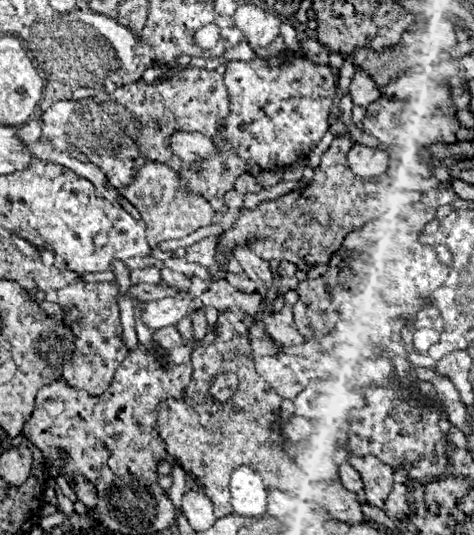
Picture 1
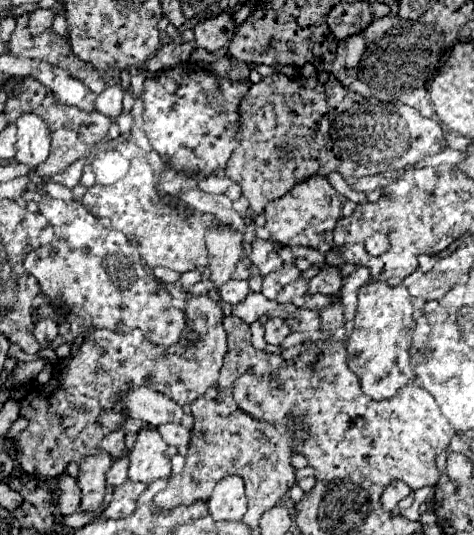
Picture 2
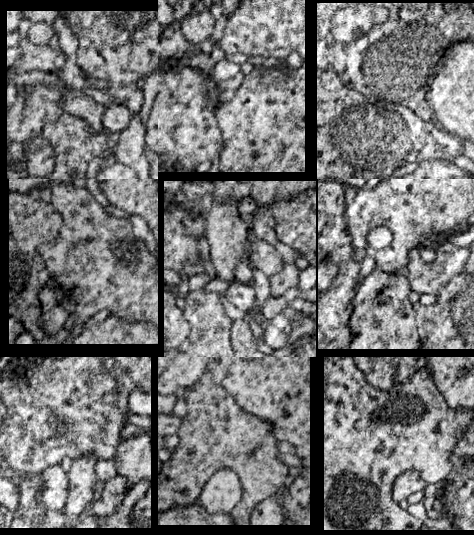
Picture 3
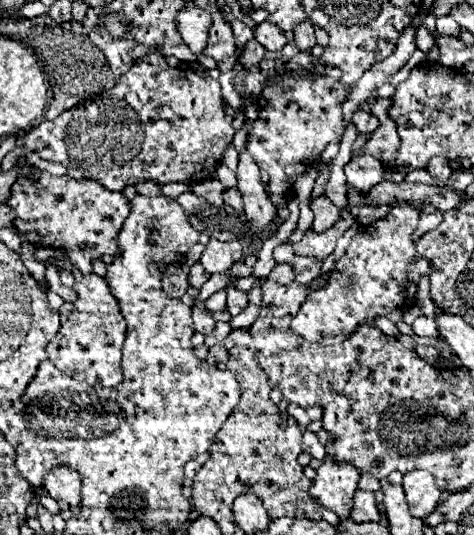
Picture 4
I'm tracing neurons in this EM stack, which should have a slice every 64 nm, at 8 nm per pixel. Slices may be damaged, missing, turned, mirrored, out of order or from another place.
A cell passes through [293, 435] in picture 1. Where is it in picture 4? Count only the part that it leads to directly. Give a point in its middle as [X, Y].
[310, 444]

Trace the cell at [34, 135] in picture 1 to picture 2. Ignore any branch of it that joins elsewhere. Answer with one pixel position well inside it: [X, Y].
[453, 141]

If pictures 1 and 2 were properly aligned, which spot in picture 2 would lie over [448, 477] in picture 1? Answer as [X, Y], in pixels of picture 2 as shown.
[24, 471]

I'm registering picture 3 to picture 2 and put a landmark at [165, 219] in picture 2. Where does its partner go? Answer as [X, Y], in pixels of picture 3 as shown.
[171, 221]

